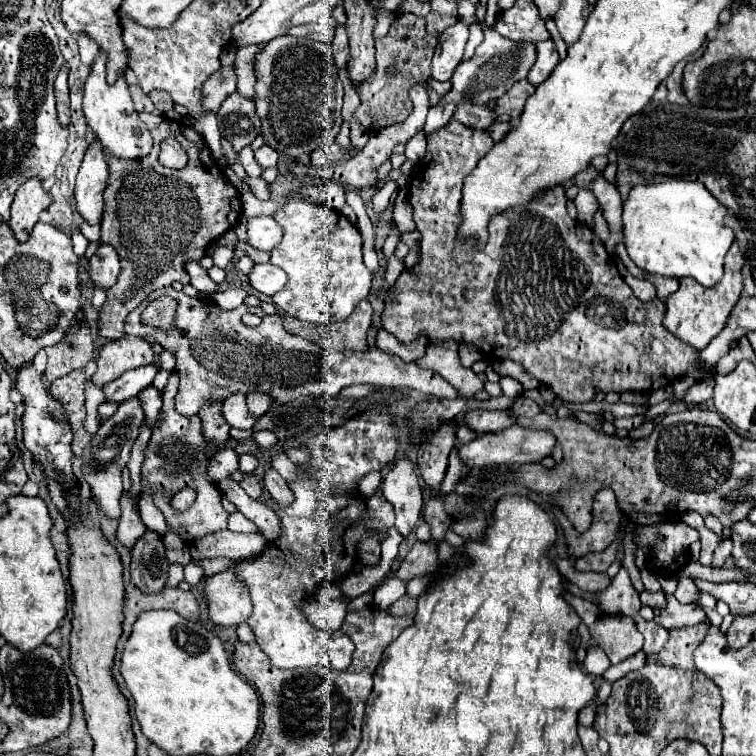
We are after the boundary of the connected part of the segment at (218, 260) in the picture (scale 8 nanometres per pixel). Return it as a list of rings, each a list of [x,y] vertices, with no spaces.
[[[215,247],[215,251],[213,251],[213,261],[215,261],[215,265],[217,267],[221,267],[221,269],[225,269],[227,265],[229,265],[229,261],[233,259],[233,249],[231,247]]]

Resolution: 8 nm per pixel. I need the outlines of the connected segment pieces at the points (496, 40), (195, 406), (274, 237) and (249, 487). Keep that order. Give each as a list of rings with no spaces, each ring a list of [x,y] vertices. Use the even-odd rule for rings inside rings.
[[[489,19],[483,21],[483,33],[485,39],[483,43],[477,47],[475,55],[471,61],[465,61],[457,67],[455,75],[453,75],[453,87],[447,95],[441,97],[443,103],[455,103],[461,105],[465,99],[471,103],[479,103],[485,105],[489,103],[493,97],[503,97],[513,83],[527,79],[529,69],[535,65],[537,59],[537,51],[535,51],[535,43],[527,43],[527,41],[511,41],[501,37],[493,27],[493,23]],[[493,41],[493,43],[491,43]]]
[[[171,286],[158,289],[150,293],[131,315],[125,319],[125,333],[127,335],[141,335],[149,341],[163,345],[165,349],[175,351],[177,367],[175,373],[179,375],[179,391],[175,395],[175,409],[185,415],[197,415],[199,407],[207,399],[225,401],[227,395],[241,391],[267,391],[275,401],[289,403],[301,395],[337,395],[343,387],[369,383],[377,387],[409,387],[421,391],[425,395],[457,399],[459,393],[447,383],[439,373],[421,369],[415,363],[403,363],[399,357],[389,355],[377,347],[371,347],[363,355],[357,351],[335,351],[323,349],[303,337],[291,335],[283,329],[281,317],[265,315],[259,307],[241,305],[233,311],[221,311],[217,305],[201,301],[197,297],[187,297],[182,291],[175,291]],[[169,295],[177,301],[177,321],[175,329],[161,331],[157,327],[149,327],[141,323],[141,313],[145,304],[155,299]],[[245,313],[255,313],[261,317],[257,327],[247,327],[241,317]]]
[[[251,217],[247,219],[249,245],[261,251],[271,251],[283,237],[277,221],[273,217]]]
[[[247,475],[247,477],[241,481],[241,487],[245,489],[245,493],[247,493],[251,499],[261,499],[261,495],[263,495],[263,485],[261,485],[261,481],[259,481],[255,475]]]

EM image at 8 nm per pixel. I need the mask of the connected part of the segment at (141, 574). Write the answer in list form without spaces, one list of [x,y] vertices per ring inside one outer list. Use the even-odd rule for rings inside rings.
[[[145,531],[131,551],[131,581],[143,593],[159,593],[165,587],[169,561],[157,533]]]

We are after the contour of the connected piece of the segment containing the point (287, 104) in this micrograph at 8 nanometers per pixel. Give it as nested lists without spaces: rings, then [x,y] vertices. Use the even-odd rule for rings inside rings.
[[[291,35],[271,39],[255,57],[255,75],[255,105],[269,147],[287,159],[297,159],[337,139],[343,125],[343,85],[333,63],[331,44]]]

